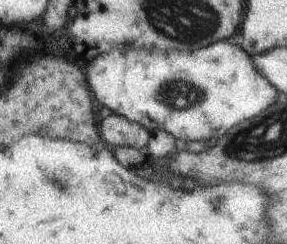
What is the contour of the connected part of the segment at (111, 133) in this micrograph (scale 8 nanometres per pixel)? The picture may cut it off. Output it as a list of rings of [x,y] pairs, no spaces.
[[[105,113],[101,130],[105,141],[116,147],[128,145],[140,149],[146,147],[151,138],[151,131],[147,127],[116,113]]]

